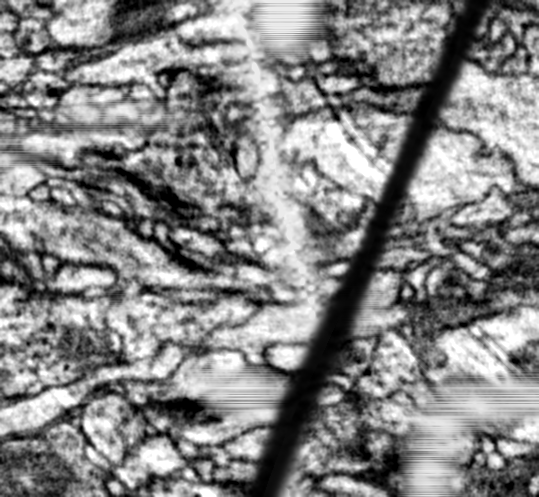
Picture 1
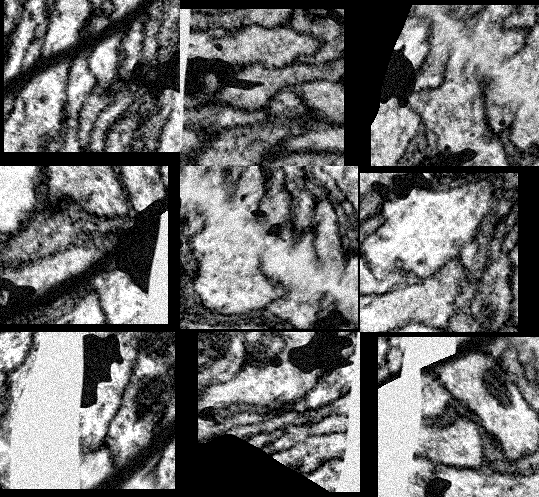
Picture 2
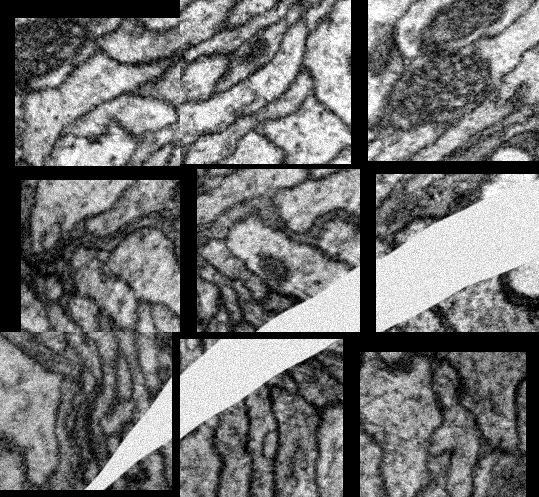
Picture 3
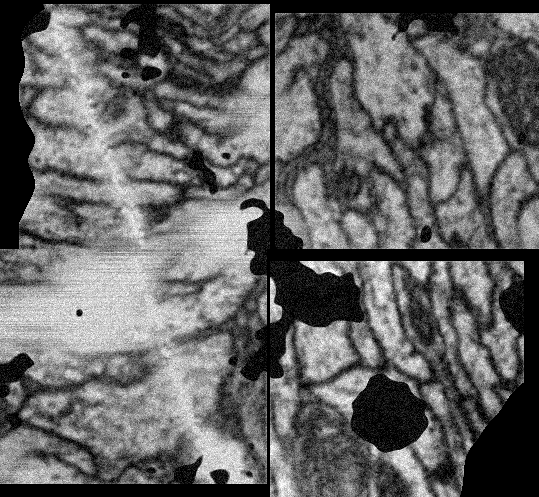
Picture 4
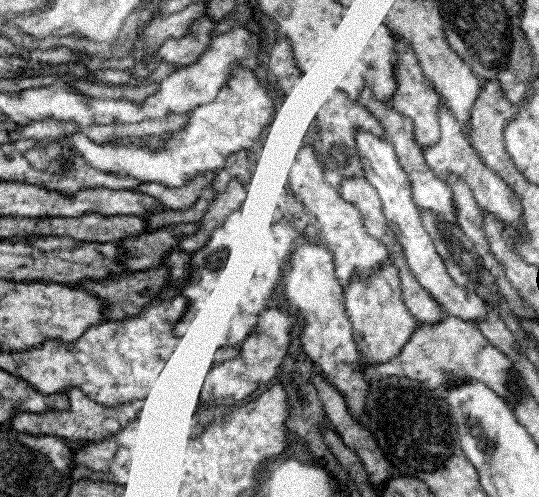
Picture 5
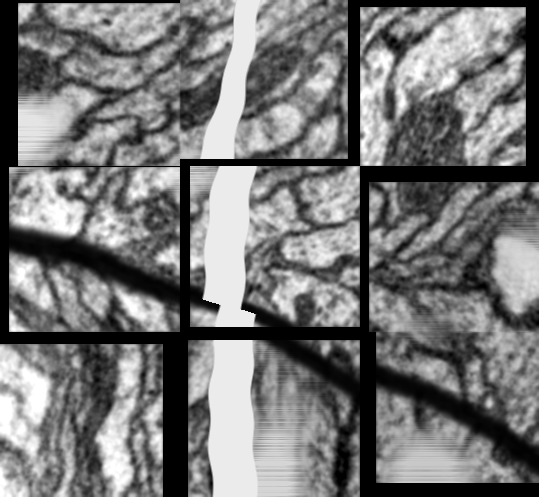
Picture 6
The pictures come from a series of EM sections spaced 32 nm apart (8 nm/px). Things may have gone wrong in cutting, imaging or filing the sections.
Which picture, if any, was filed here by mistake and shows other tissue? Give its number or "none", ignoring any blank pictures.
1

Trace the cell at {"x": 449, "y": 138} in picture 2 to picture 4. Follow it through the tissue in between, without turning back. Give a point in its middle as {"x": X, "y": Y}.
{"x": 123, "y": 425}

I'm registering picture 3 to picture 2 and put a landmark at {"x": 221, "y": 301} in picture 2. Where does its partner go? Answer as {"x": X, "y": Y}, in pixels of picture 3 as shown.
{"x": 145, "y": 238}

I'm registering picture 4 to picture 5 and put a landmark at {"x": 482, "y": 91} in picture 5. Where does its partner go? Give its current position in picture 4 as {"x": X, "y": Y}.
{"x": 508, "y": 155}

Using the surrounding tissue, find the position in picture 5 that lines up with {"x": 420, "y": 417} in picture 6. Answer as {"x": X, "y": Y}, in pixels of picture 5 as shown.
{"x": 50, "y": 340}

